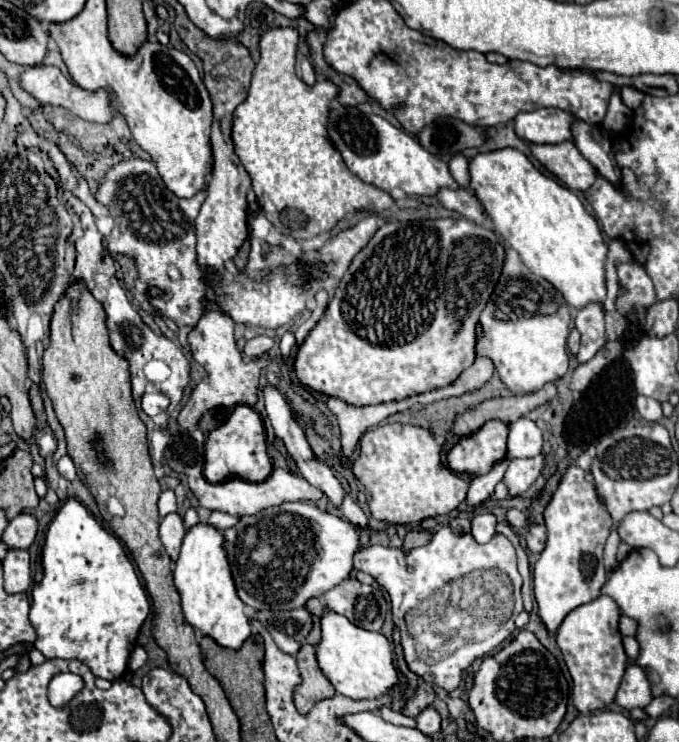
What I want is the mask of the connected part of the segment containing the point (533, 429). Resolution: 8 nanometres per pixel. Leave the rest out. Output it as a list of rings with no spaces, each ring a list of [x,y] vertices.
[[[519,418],[509,424],[507,458],[531,458],[541,452],[543,438],[537,424],[529,418]]]

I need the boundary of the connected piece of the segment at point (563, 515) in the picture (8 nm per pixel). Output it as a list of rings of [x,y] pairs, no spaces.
[[[577,464],[567,468],[543,516],[547,526],[547,544],[535,564],[533,582],[539,618],[543,620],[545,628],[555,634],[561,626],[561,620],[573,608],[579,608],[581,604],[593,602],[597,596],[601,596],[601,588],[607,578],[603,566],[603,548],[613,528],[613,520],[595,492],[591,474],[581,470]]]

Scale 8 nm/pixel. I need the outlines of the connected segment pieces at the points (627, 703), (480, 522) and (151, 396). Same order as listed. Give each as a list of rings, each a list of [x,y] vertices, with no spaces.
[[[631,664],[625,670],[615,702],[627,710],[633,710],[633,708],[645,708],[651,700],[653,700],[651,684],[645,670],[637,664]]]
[[[483,512],[483,514],[477,514],[473,520],[471,520],[471,534],[477,542],[489,542],[495,534],[495,524],[497,524],[497,518],[495,514],[491,512]]]
[[[149,388],[145,392],[145,396],[143,396],[141,408],[143,408],[143,412],[147,416],[153,418],[153,416],[157,416],[157,414],[161,414],[161,412],[165,412],[169,408],[169,398],[163,392],[159,392],[155,388]]]

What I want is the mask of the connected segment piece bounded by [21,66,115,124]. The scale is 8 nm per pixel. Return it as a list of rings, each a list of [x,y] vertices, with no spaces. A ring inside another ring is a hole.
[[[33,66],[33,68],[27,68],[23,74],[21,74],[21,86],[33,94],[39,102],[43,104],[49,104],[49,106],[63,106],[67,110],[71,110],[73,114],[77,114],[79,118],[83,120],[91,120],[91,122],[109,122],[113,120],[115,116],[115,108],[111,104],[111,96],[109,92],[105,90],[85,90],[81,86],[77,86],[75,82],[67,80],[59,68],[55,66]]]

